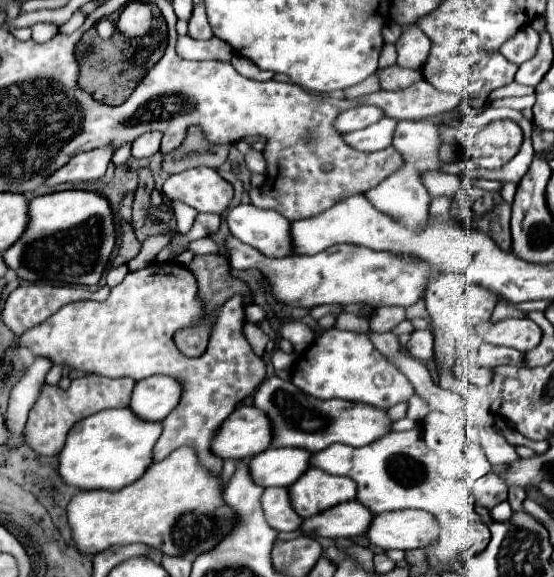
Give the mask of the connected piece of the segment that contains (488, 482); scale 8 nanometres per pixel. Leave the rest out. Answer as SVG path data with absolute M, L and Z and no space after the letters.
M493 473L475 481L473 493L475 493L477 505L485 507L485 509L493 509L495 505L507 501L507 485Z

